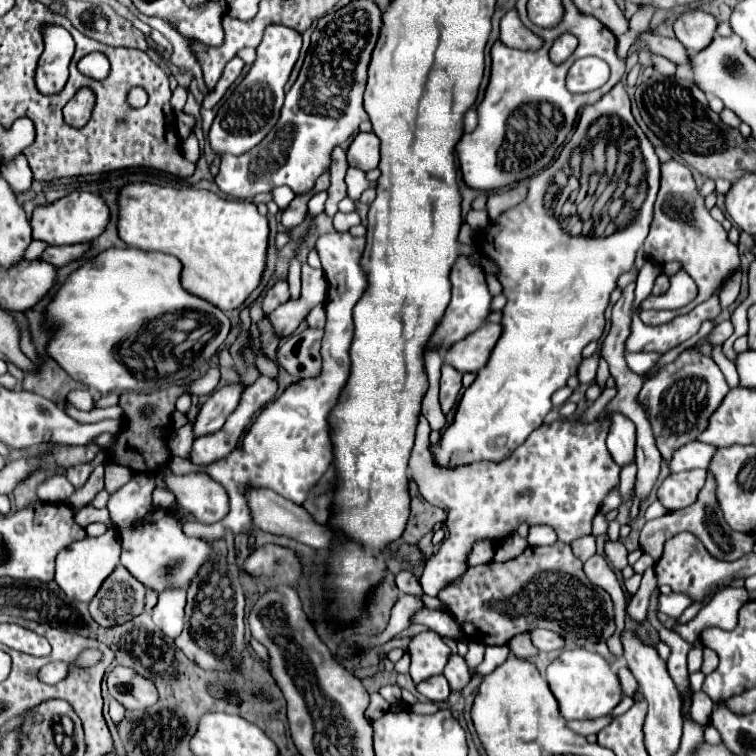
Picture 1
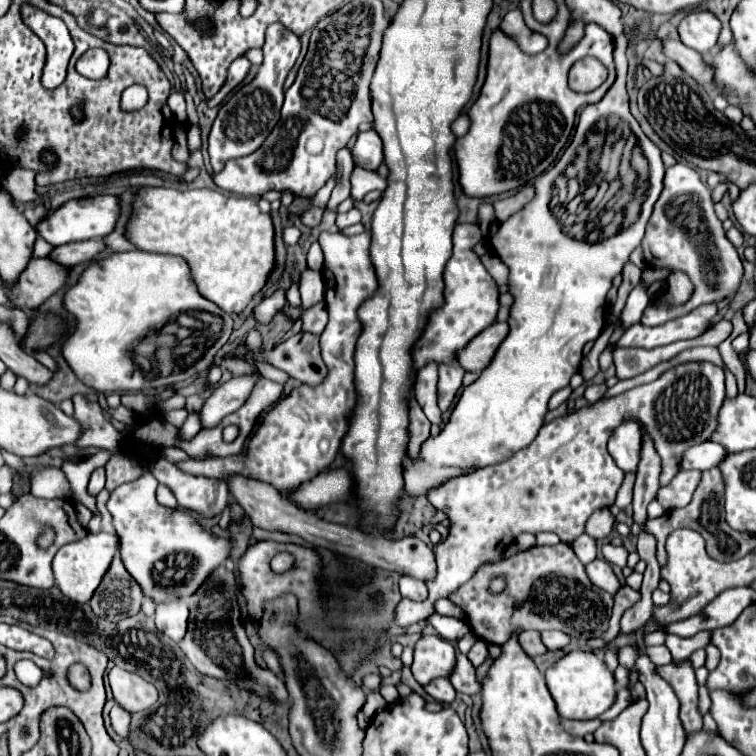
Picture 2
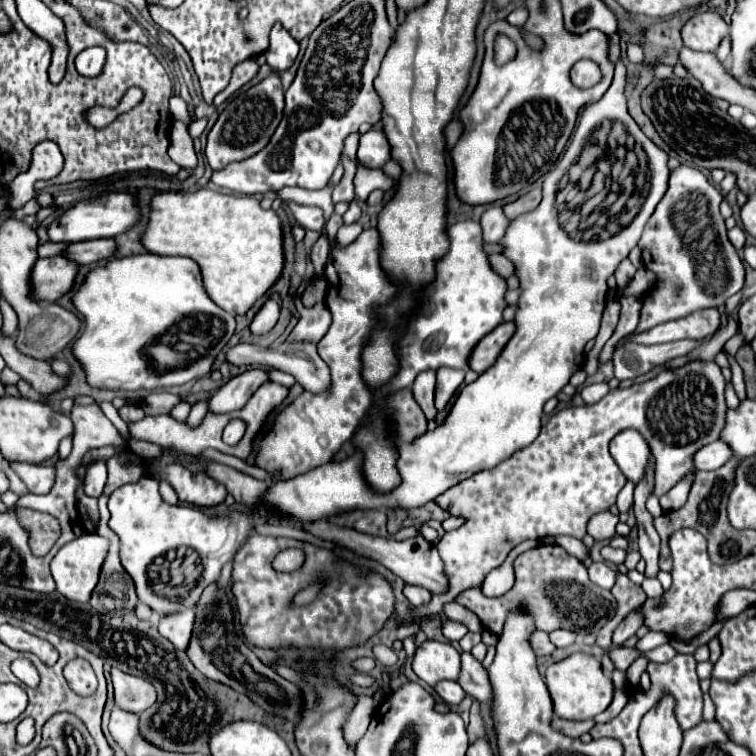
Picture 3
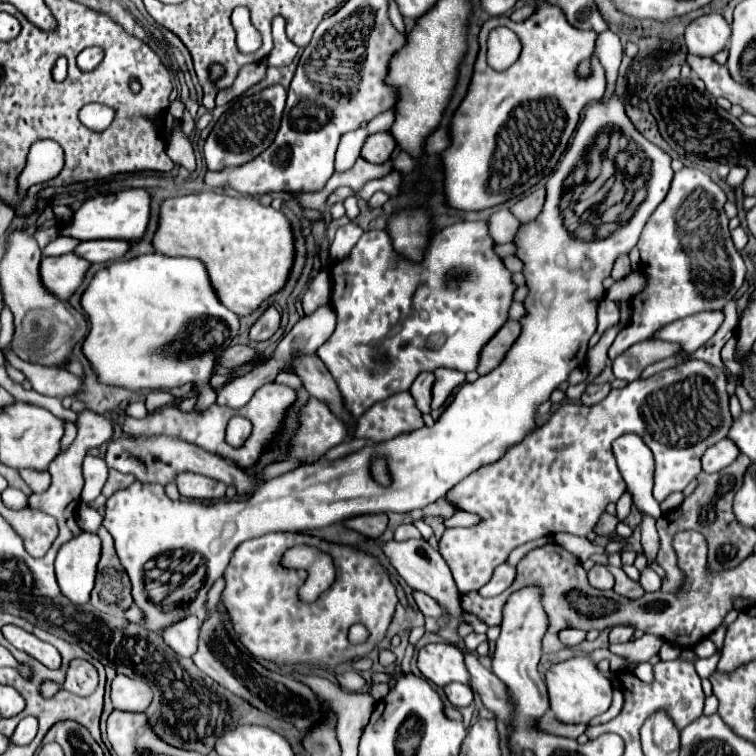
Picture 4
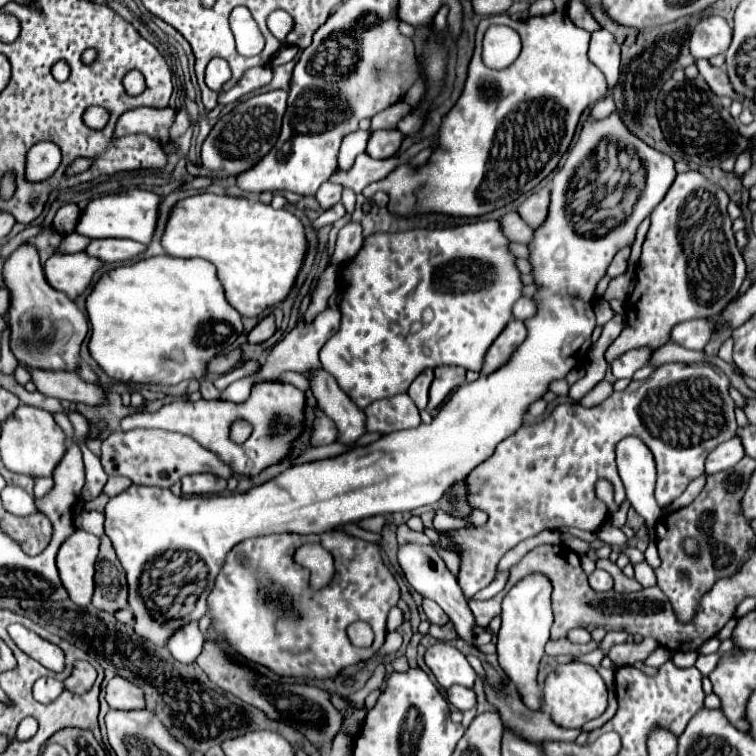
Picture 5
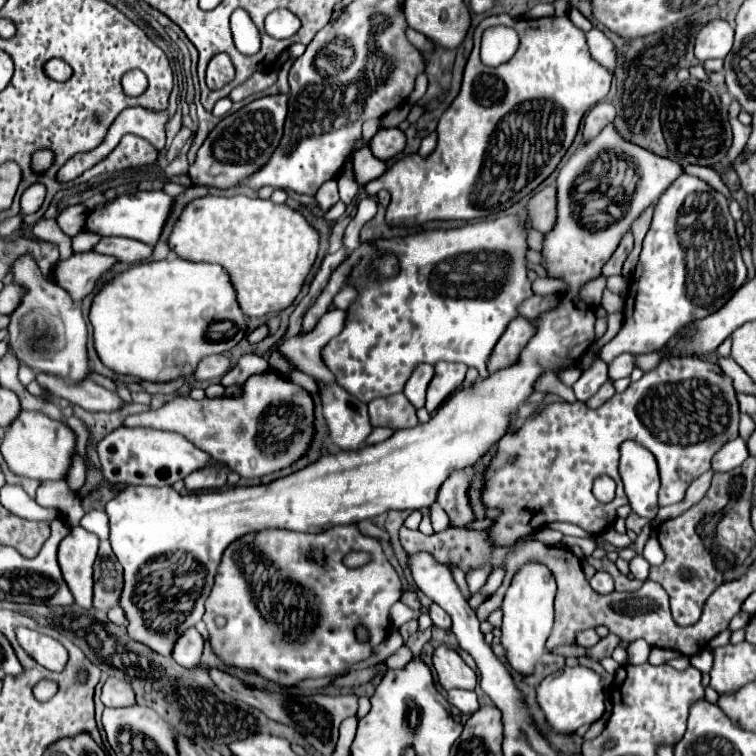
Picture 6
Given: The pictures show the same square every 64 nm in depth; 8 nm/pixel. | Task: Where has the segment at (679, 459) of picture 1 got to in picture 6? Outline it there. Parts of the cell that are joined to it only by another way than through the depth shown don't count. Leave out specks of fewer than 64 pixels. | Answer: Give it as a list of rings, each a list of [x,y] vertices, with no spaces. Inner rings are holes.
[[[736,438],[728,444],[724,444],[718,454],[712,458],[712,470],[714,472],[730,472],[732,468],[738,468],[748,458],[748,446],[742,438]]]

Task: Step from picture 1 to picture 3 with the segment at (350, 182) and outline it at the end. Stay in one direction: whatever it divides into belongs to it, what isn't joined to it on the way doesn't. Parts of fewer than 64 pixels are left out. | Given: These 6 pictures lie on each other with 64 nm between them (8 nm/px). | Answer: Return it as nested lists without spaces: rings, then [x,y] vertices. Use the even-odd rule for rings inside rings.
[[[358,168],[358,172],[356,172],[354,177],[354,188],[356,198],[366,201],[373,190],[377,188],[392,190],[394,188],[394,178],[386,176],[382,170]]]

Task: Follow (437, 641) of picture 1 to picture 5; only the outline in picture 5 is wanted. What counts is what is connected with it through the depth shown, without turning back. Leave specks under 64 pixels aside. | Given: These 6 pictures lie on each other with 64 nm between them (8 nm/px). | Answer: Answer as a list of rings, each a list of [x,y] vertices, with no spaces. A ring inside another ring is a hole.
[[[438,642],[426,650],[424,656],[428,668],[434,672],[438,684],[442,688],[450,688],[454,684],[472,688],[476,682],[476,672],[468,664],[466,656],[448,642]]]

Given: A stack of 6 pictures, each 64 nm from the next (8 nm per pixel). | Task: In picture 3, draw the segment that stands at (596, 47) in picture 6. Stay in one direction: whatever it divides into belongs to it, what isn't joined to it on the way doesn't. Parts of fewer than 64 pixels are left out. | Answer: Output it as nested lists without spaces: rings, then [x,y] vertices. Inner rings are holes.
[[[612,34],[608,36],[608,60],[612,60],[612,64],[616,64],[616,60],[620,58],[622,48],[620,48],[620,36]]]

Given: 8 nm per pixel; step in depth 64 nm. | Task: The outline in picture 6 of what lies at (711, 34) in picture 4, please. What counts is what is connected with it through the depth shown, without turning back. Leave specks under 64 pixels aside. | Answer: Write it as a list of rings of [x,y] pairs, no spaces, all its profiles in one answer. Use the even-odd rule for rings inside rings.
[[[726,20],[708,22],[696,36],[694,54],[700,62],[708,58],[724,58],[732,48],[734,28]]]

